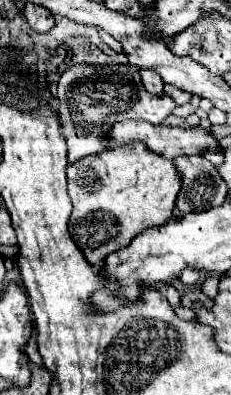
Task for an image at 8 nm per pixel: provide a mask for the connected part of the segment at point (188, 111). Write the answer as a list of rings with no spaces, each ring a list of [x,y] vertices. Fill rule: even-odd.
[[[192,97],[190,103],[178,105],[178,107],[174,109],[174,115],[178,115],[178,117],[188,117],[188,115],[192,115],[192,113],[198,109],[198,103],[200,103],[200,99],[198,99],[198,97]]]

